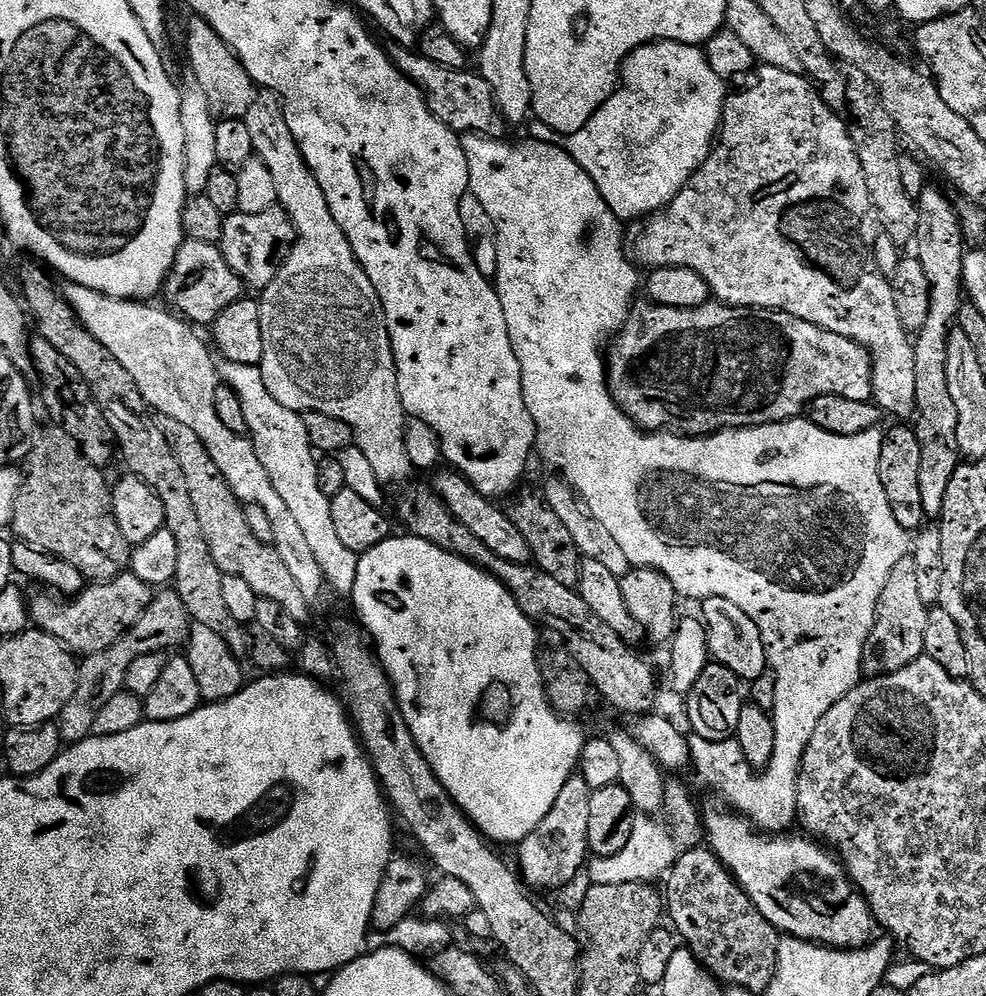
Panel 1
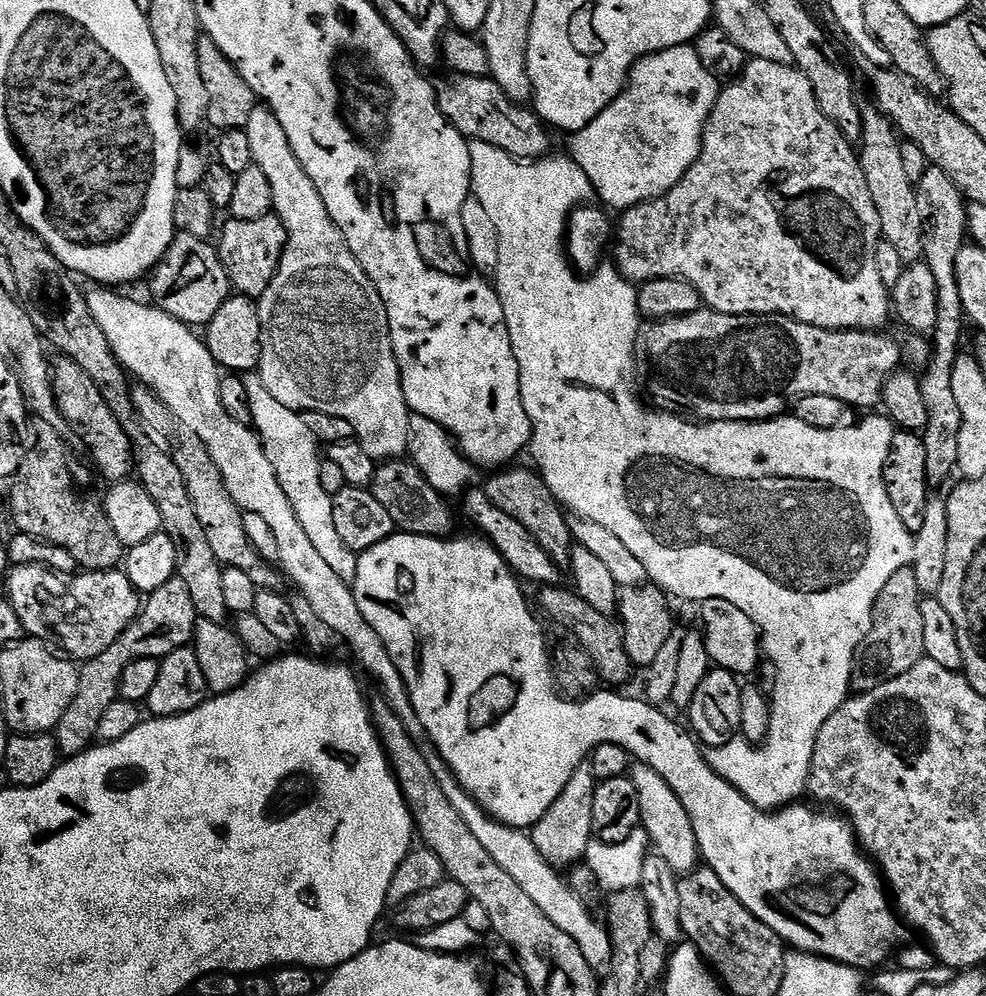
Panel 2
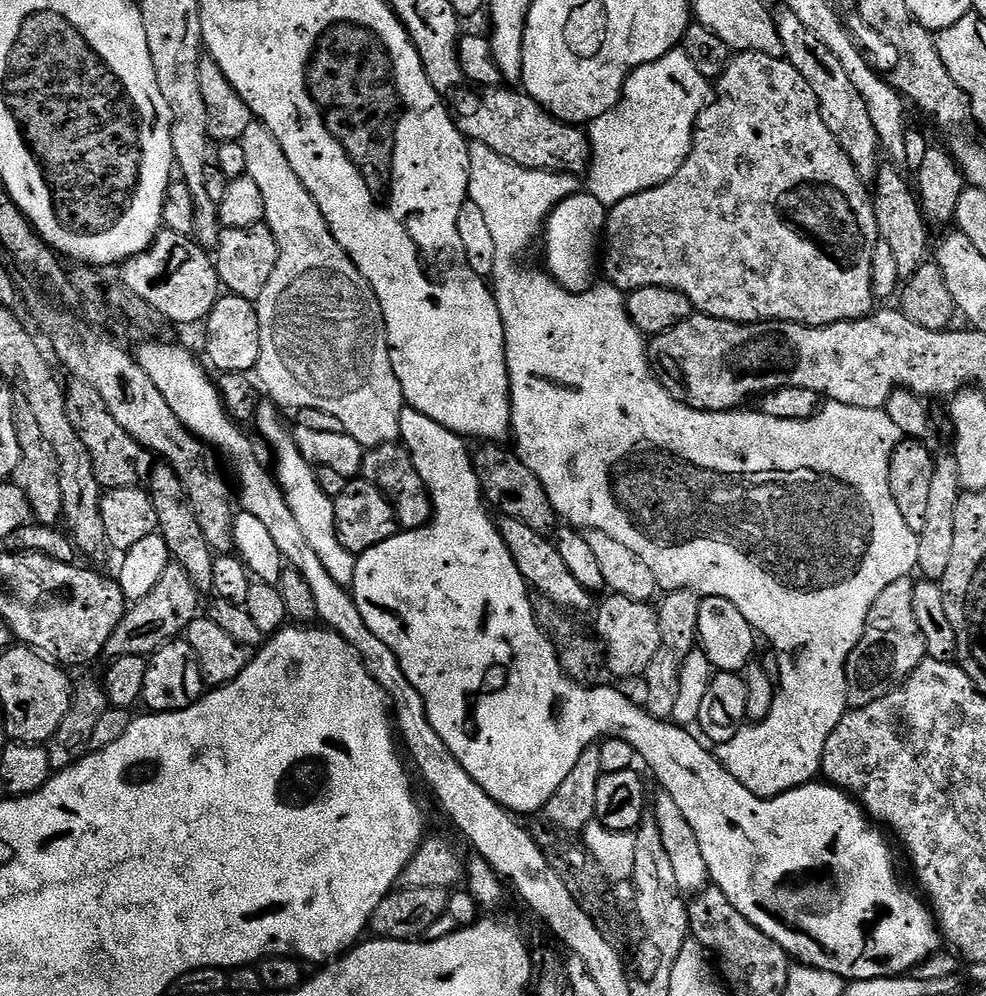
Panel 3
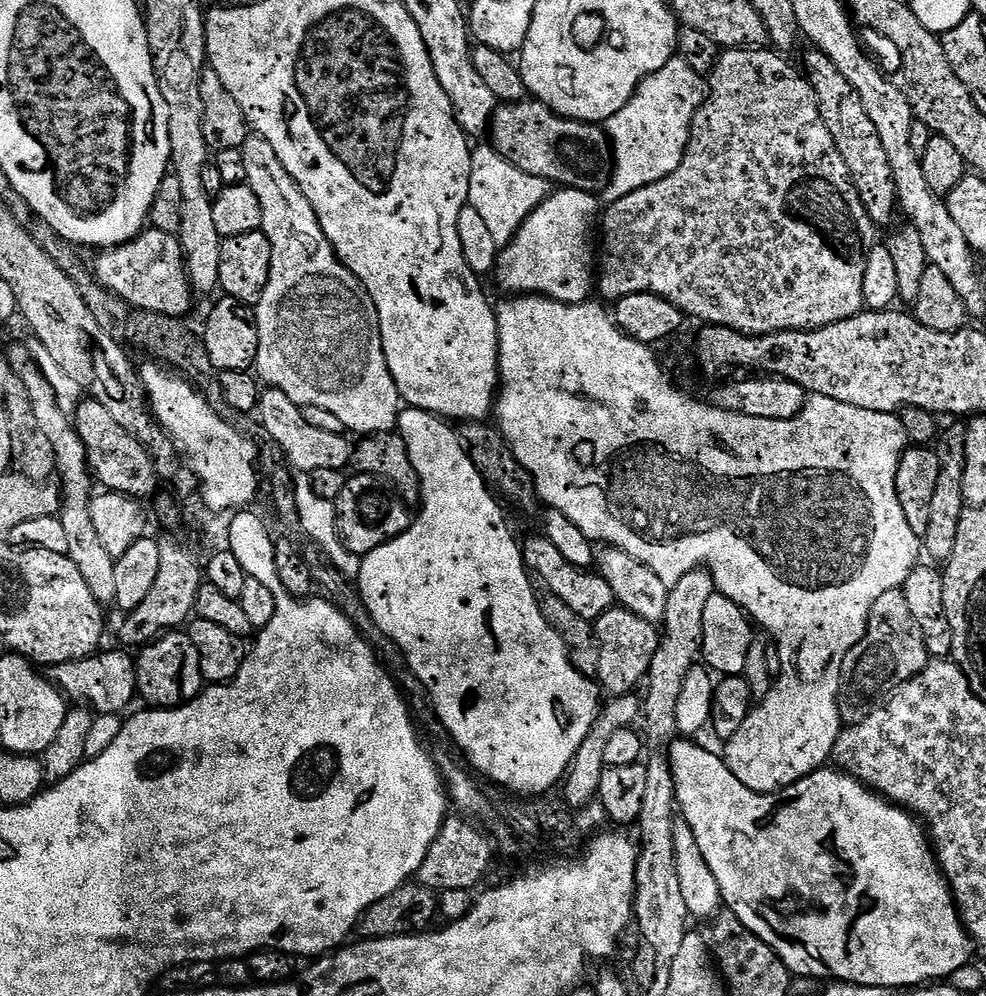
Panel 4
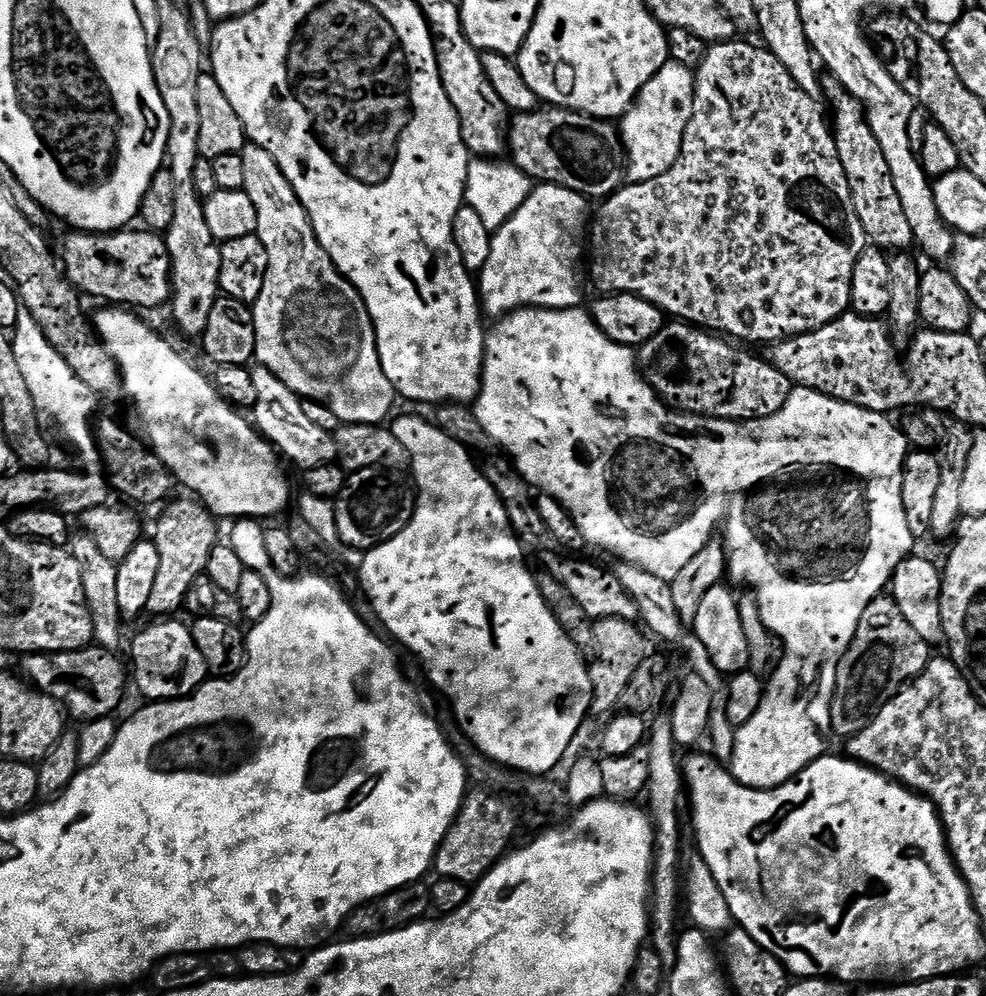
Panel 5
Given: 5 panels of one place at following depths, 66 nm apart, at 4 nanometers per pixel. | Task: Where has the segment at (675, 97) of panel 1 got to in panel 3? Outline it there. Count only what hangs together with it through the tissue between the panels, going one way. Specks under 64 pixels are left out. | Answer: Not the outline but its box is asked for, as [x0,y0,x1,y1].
[586,50,710,206]

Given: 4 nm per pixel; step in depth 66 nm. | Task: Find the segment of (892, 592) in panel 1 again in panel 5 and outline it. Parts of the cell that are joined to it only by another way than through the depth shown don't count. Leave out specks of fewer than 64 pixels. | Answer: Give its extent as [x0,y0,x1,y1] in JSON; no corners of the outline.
[832,594,930,738]

